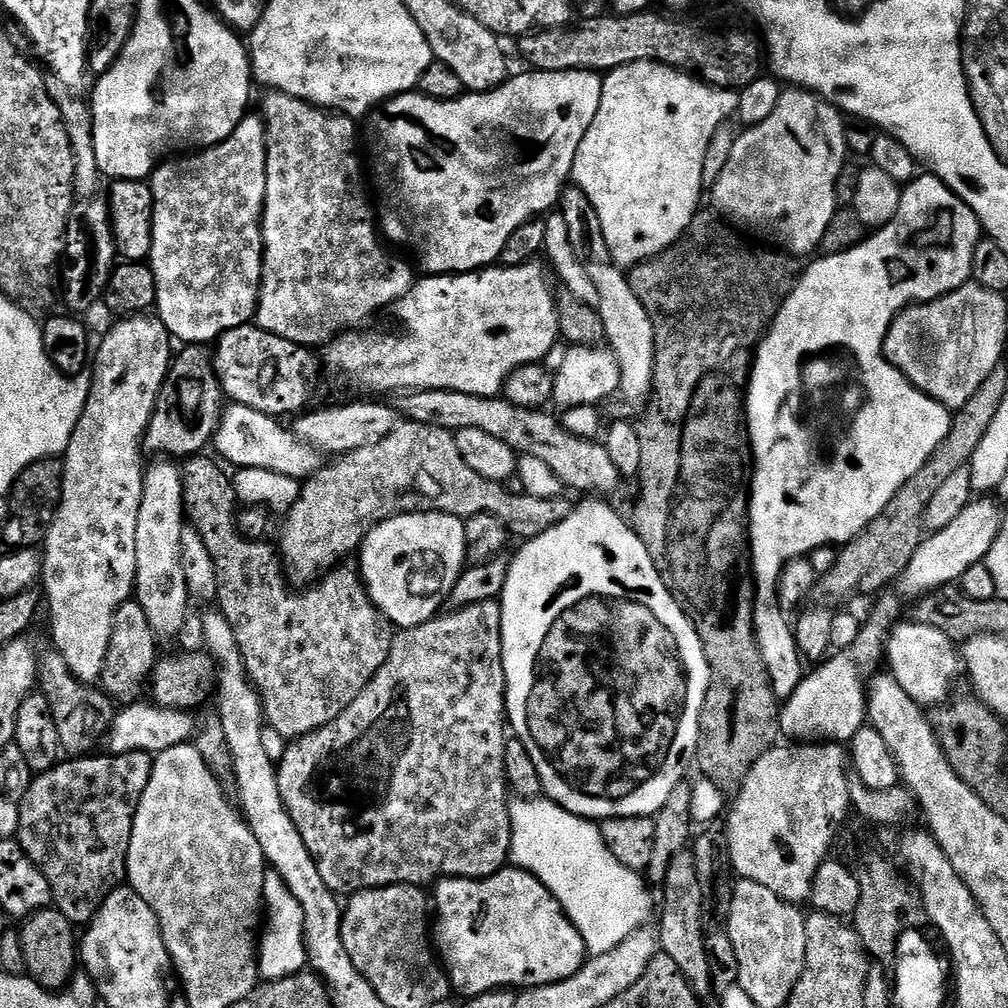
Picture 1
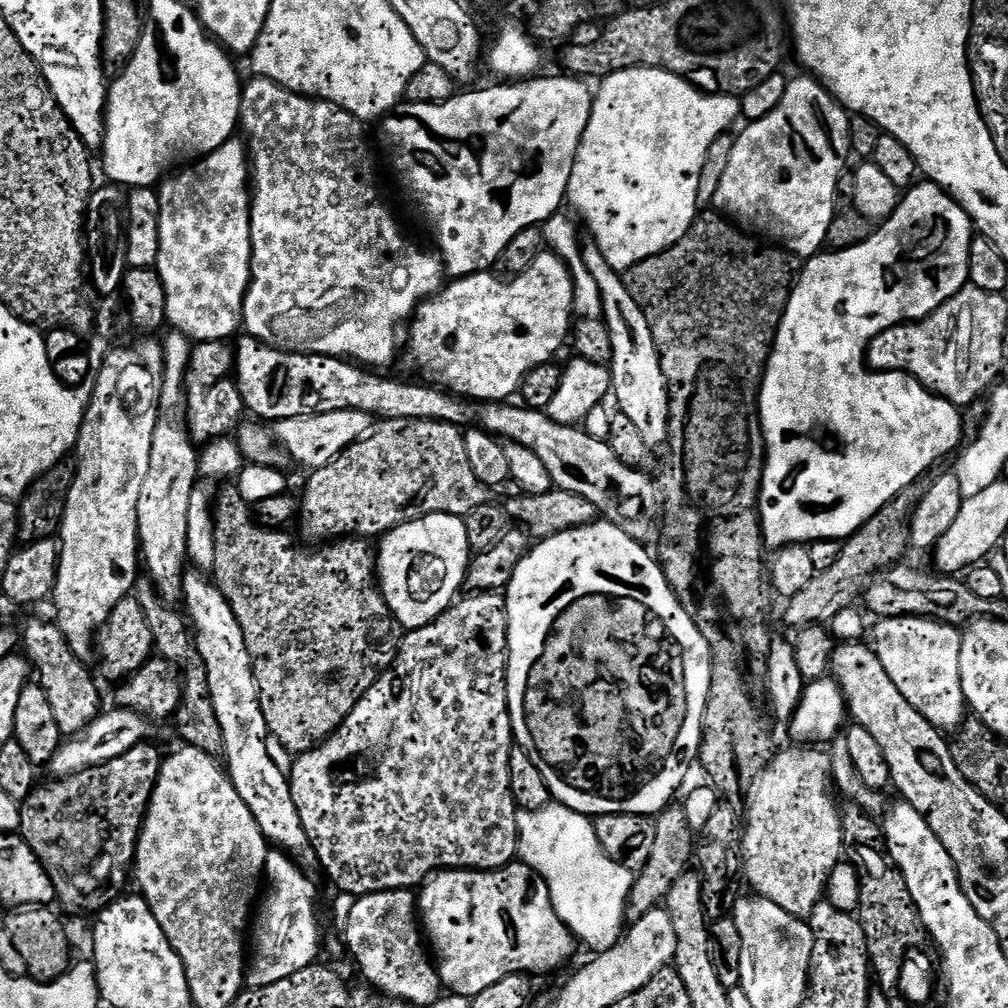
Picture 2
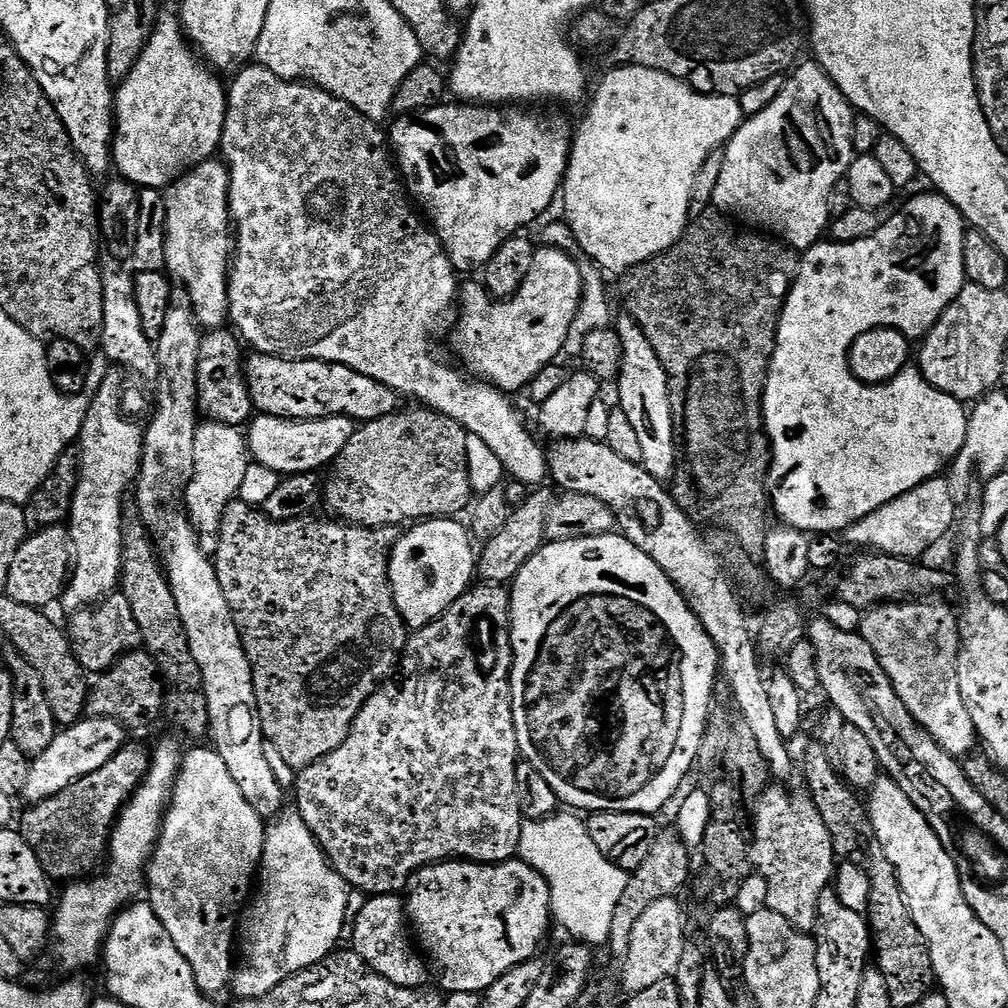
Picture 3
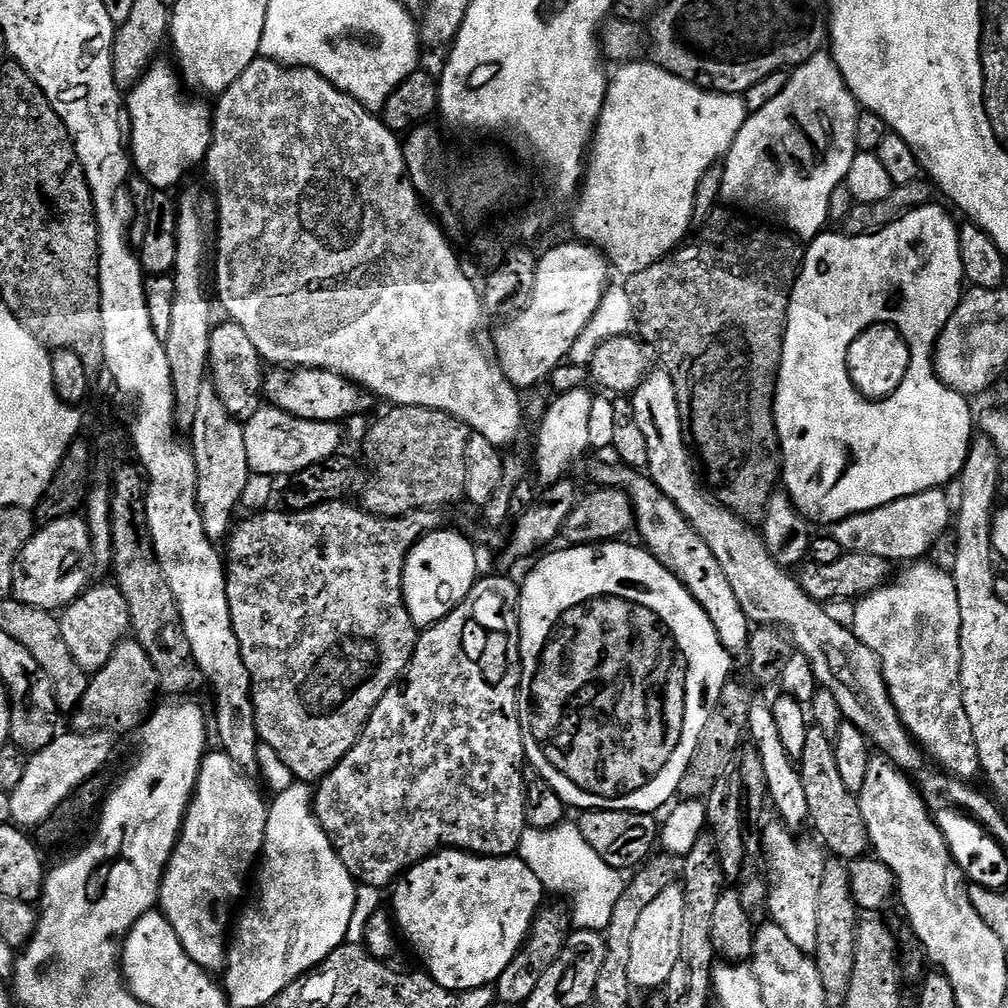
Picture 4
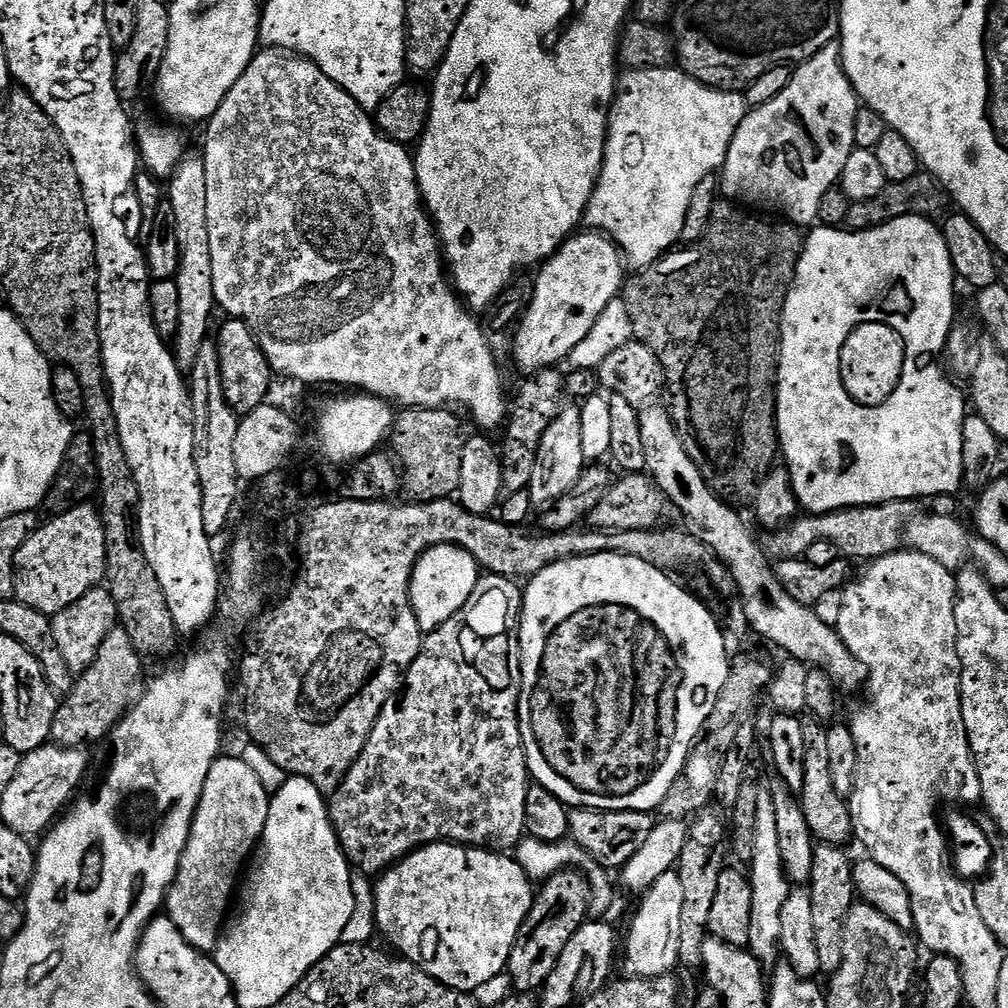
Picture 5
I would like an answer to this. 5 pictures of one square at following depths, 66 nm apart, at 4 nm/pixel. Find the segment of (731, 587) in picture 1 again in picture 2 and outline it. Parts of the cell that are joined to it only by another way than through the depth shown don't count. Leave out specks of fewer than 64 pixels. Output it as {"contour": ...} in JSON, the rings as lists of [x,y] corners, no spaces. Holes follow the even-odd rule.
{"contour":[[[704,210],[697,215],[696,221],[690,226],[690,230],[676,243],[670,246],[665,252],[654,254],[634,266],[630,266],[623,272],[624,285],[626,290],[634,297],[634,302],[644,308],[646,322],[650,322],[650,334],[654,334],[654,346],[660,355],[662,362],[662,374],[668,383],[668,443],[667,451],[672,451],[672,457],[668,460],[668,469],[664,477],[659,477],[658,487],[662,501],[662,516],[665,524],[665,544],[658,551],[658,563],[664,569],[664,577],[668,584],[675,590],[676,597],[680,603],[692,613],[693,620],[700,626],[700,633],[706,638],[706,642],[712,651],[712,685],[708,695],[708,705],[704,711],[704,736],[700,740],[699,763],[704,763],[708,772],[716,776],[724,776],[729,772],[736,776],[741,784],[741,789],[747,790],[755,782],[755,779],[766,770],[766,766],[772,760],[774,747],[772,748],[772,736],[768,733],[768,724],[764,721],[762,713],[756,709],[752,701],[752,692],[744,681],[744,672],[740,669],[740,652],[736,649],[734,641],[725,638],[716,623],[720,620],[720,608],[712,600],[696,600],[694,592],[696,578],[698,576],[698,560],[708,560],[708,584],[716,592],[724,595],[724,604],[732,611],[734,619],[740,623],[740,632],[744,635],[744,644],[754,659],[763,661],[767,657],[770,647],[770,635],[764,629],[760,619],[764,616],[764,607],[768,604],[770,588],[766,583],[766,545],[764,542],[764,531],[760,529],[760,483],[764,477],[764,431],[760,428],[760,384],[764,380],[764,370],[768,367],[768,358],[772,355],[772,346],[776,342],[776,332],[780,328],[780,319],[784,317],[784,311],[788,305],[788,299],[792,296],[794,277],[801,271],[802,264],[797,257],[790,252],[785,252],[779,246],[773,246],[768,242],[761,242],[753,238],[747,231],[741,230],[737,225],[729,222],[715,210]]]}

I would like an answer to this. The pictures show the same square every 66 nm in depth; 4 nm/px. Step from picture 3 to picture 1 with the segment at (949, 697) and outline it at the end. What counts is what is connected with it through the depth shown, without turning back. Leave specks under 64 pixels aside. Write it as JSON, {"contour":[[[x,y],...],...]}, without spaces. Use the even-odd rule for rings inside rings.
{"contour":[[[897,623],[888,633],[886,664],[892,667],[889,668],[890,675],[896,679],[898,686],[902,686],[902,690],[906,690],[906,694],[910,694],[910,698],[914,698],[916,704],[939,706],[949,699],[956,671],[962,668],[957,645],[949,636],[942,634],[942,630],[934,630],[934,626],[904,623]]]}

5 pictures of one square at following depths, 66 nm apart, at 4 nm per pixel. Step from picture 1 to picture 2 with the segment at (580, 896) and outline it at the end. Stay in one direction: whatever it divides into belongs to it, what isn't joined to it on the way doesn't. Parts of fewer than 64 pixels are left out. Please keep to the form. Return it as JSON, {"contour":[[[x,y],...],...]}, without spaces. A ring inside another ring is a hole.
{"contour":[[[547,804],[542,810],[517,811],[520,846],[518,856],[543,878],[550,890],[558,918],[581,945],[599,954],[610,950],[626,928],[625,912],[634,873],[602,850],[596,825],[565,804]]]}

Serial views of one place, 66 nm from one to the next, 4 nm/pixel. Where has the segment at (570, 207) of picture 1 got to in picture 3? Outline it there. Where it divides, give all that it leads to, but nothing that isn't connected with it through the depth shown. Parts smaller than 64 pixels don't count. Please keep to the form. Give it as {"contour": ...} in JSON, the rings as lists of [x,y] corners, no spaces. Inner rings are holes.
{"contour":[[[624,314],[614,324],[622,342],[622,366],[618,377],[620,400],[618,406],[630,418],[642,445],[640,463],[656,480],[668,482],[678,467],[678,433],[672,417],[672,399],[668,393],[668,375],[642,326],[633,316]]]}

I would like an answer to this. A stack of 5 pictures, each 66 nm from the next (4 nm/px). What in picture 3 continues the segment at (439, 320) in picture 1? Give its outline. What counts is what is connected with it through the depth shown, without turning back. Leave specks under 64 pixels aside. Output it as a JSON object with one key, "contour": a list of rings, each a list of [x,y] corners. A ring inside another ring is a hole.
{"contour":[[[547,246],[537,247],[534,266],[530,266],[530,274],[526,274],[526,282],[522,282],[522,290],[511,296],[509,300],[492,299],[492,295],[480,282],[468,284],[465,288],[463,285],[458,292],[460,321],[457,322],[456,333],[452,336],[452,344],[460,355],[459,363],[473,377],[494,385],[505,394],[513,394],[512,392],[518,391],[519,388],[520,391],[527,389],[534,374],[538,374],[538,370],[553,363],[563,353],[566,334],[570,334],[570,326],[580,305],[583,289],[579,263],[562,249]]]}

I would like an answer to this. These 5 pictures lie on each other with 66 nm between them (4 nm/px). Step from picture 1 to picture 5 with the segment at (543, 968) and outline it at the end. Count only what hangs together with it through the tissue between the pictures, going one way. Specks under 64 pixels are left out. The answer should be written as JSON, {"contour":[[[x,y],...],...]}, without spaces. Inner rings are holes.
{"contour":[[[451,842],[425,844],[423,848],[417,848],[383,873],[374,887],[379,935],[384,935],[403,959],[417,964],[438,982],[469,994],[475,993],[482,982],[507,969],[518,930],[526,914],[530,914],[534,899],[533,881],[511,855]]]}

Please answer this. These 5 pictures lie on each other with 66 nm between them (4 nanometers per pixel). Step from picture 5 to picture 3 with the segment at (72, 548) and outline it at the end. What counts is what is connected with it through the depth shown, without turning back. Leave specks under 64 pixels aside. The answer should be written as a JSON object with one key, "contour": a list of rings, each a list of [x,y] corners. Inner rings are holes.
{"contour":[[[64,526],[41,528],[29,535],[18,554],[14,554],[14,562],[10,562],[10,582],[6,595],[14,598],[14,602],[22,602],[22,606],[47,609],[47,604],[55,600],[57,603],[63,597],[73,567],[74,553],[69,529]]]}

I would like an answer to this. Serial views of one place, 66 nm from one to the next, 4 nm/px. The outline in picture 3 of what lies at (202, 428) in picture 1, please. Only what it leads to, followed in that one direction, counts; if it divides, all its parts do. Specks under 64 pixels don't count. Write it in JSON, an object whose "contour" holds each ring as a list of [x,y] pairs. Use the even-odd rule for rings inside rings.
{"contour":[[[227,327],[214,328],[203,333],[198,362],[199,407],[208,408],[207,419],[239,429],[243,429],[254,416],[246,375],[246,351],[243,347],[245,345],[235,331]]]}

